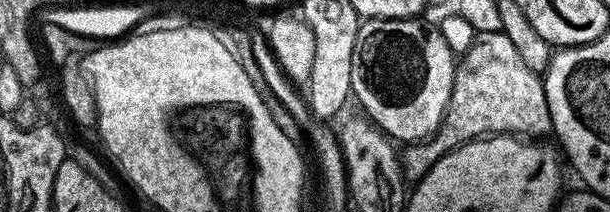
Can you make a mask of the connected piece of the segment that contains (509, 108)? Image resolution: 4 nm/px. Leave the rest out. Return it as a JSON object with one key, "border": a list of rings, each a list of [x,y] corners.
{"border":[[[498,30],[476,33],[471,48],[456,63],[454,86],[441,126],[428,140],[406,149],[409,151],[403,154],[403,170],[413,180],[420,180],[448,150],[472,142],[475,138],[499,134],[545,136],[550,130],[542,75],[527,66],[505,33]]]}

